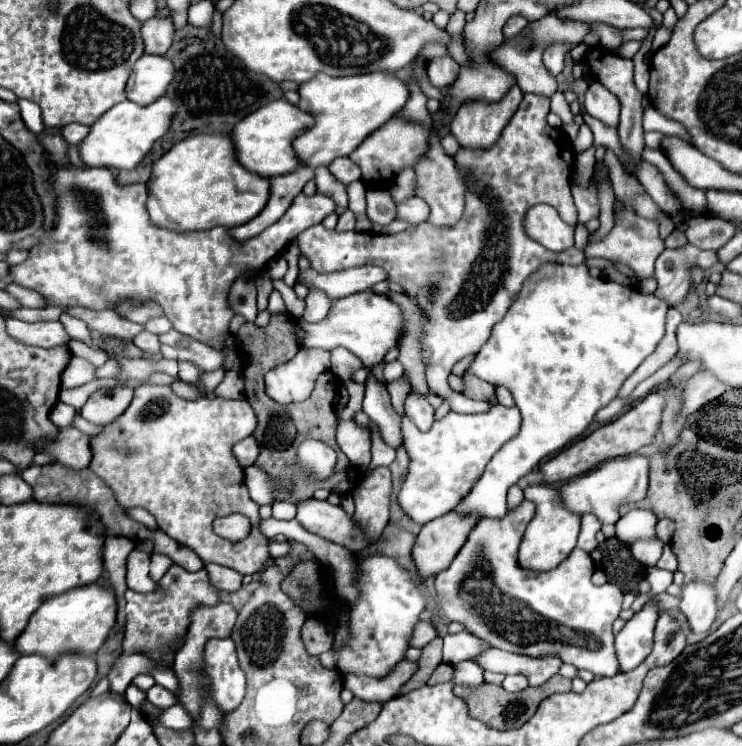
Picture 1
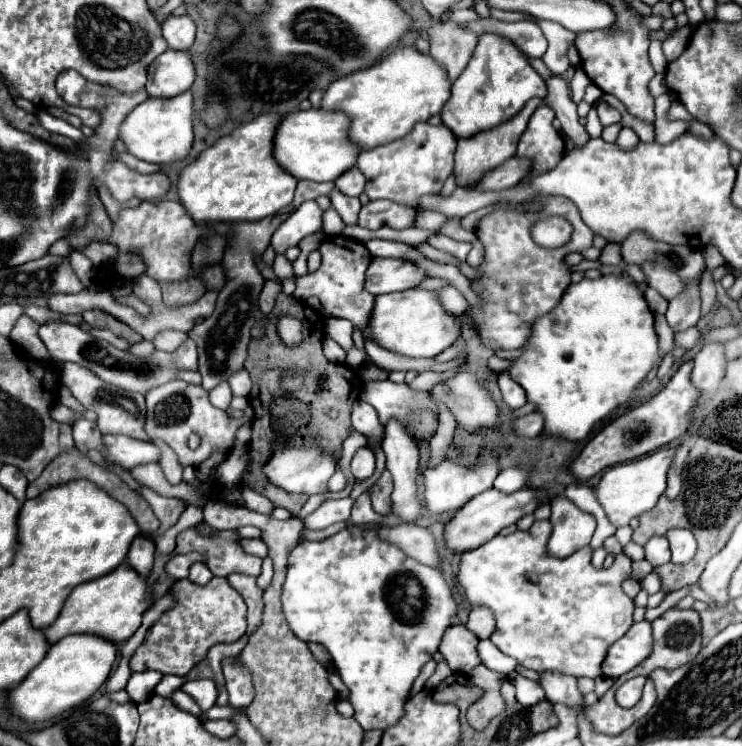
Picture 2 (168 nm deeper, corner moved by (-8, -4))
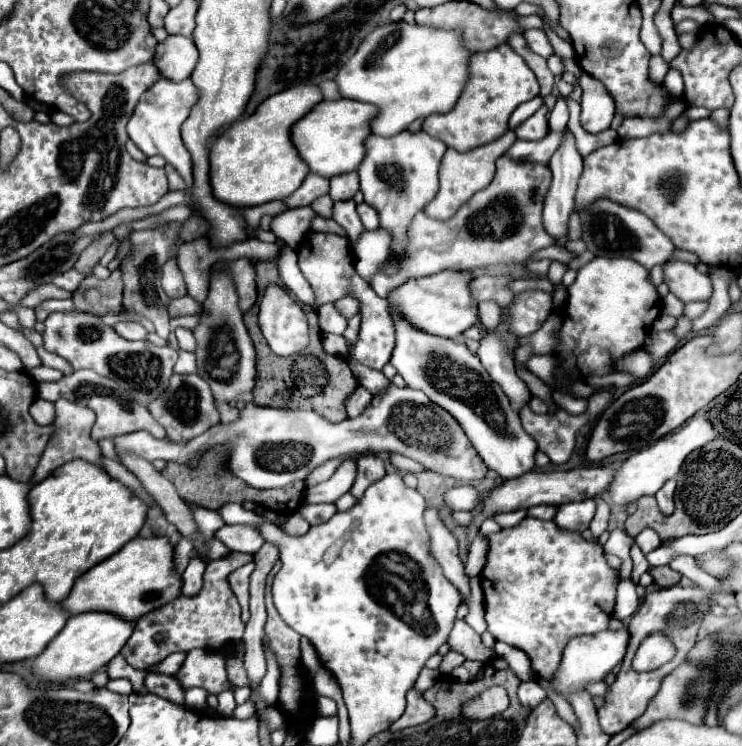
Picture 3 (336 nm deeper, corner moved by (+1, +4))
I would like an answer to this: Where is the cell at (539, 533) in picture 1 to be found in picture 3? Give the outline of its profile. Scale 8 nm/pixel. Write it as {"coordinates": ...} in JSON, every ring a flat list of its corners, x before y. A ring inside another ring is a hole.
{"coordinates":[[584,499,578,503,564,503,564,505,560,505,554,521,562,529,584,531,584,529,588,529,594,513,596,513,596,501,594,499]]}

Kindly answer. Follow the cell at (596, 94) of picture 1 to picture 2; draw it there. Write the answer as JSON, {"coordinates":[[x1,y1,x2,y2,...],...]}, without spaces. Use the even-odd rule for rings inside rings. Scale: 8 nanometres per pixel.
{"coordinates":[[599,101,599,103,595,105,595,109,597,109,597,113,599,113,599,119,601,119,603,127,607,127,607,125,611,125,611,123,621,121,621,113,619,113,615,107,607,105,605,101]]}

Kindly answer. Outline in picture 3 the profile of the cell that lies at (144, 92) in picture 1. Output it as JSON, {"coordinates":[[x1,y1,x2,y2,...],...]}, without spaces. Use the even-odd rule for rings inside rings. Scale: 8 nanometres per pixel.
{"coordinates":[[170,35,166,41,158,43,154,63,160,69,162,77,184,81,192,75,198,63,198,49,192,37]]}

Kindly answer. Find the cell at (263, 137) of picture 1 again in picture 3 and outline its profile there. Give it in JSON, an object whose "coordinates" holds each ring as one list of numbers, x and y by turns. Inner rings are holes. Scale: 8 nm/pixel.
{"coordinates":[[338,99,338,101,322,101,306,119,300,119,294,125,292,139,302,153,302,159,308,163,312,173,322,177,336,177,348,171,356,171,366,155,364,141,372,135,372,121,378,115,378,107,362,101,352,99]]}

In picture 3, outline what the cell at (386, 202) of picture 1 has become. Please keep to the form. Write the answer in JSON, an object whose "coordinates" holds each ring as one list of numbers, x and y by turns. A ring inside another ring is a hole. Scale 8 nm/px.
{"coordinates":[[360,203,356,209,358,209,358,215,360,215,360,219,368,231,378,229,378,213,368,203]]}

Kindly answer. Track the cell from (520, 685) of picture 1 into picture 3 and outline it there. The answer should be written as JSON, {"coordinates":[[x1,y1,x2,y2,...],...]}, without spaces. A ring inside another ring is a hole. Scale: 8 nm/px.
{"coordinates":[[526,681,518,689,518,697,520,697,520,703,524,707,534,709,534,707,538,707,546,699,546,691,536,681]]}

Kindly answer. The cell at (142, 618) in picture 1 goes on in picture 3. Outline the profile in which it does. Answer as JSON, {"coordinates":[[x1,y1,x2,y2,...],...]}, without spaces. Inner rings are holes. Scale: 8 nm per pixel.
{"coordinates":[[230,553,224,559,216,559,214,563,208,563,204,573,204,589,194,597,180,595,178,599,166,603,160,609,150,611,150,615,144,615,136,621,134,635,122,649,124,659,134,669,148,669,160,661,164,661,170,653,176,651,190,651,190,649,210,649,220,651,232,641,240,641,244,633,244,623,240,621,240,607,236,601,236,595,230,589,228,575,236,571,238,567,250,563,254,557,250,553]]}

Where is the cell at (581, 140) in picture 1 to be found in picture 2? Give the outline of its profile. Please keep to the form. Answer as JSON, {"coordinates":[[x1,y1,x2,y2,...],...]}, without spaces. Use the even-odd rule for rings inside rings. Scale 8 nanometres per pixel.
{"coordinates":[[592,107,589,111,587,117,587,122,585,124,585,129,591,138,598,138,601,136,603,131,603,126,597,115,595,107]]}

